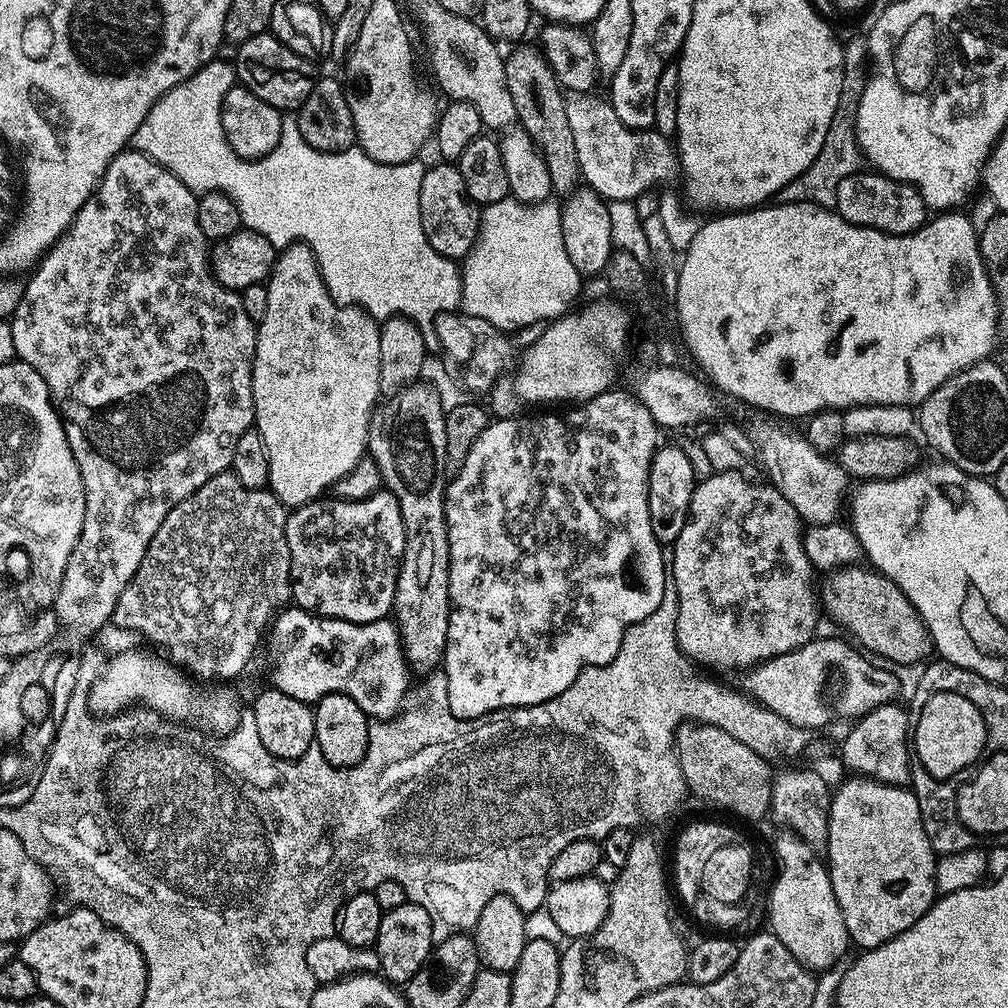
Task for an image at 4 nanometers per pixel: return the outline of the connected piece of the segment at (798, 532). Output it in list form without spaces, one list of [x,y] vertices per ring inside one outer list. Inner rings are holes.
[[[713,471],[709,475],[705,480],[703,477],[697,483],[690,498],[686,526],[682,526],[682,534],[678,534],[675,544],[671,545],[674,550],[674,562],[670,565],[670,583],[676,587],[678,594],[677,642],[681,652],[701,669],[713,668],[716,672],[732,672],[735,668],[751,670],[763,664],[765,660],[772,660],[775,656],[792,652],[814,639],[817,635],[816,619],[822,616],[822,608],[818,603],[818,584],[812,581],[814,569],[804,549],[805,529],[802,527],[800,515],[794,510],[794,506],[790,506],[790,502],[786,502],[786,498],[782,498],[779,490],[767,482],[755,484],[754,481],[747,480],[739,471]]]

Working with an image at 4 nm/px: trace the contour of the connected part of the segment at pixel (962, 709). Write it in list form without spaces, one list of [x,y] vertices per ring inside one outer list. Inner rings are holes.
[[[934,694],[922,708],[921,719],[914,725],[912,748],[915,759],[926,766],[931,776],[953,779],[958,772],[968,767],[987,745],[985,722],[968,698],[960,694]]]

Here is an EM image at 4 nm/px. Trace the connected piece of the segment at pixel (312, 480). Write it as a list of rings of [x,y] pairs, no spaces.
[[[297,242],[288,245],[277,255],[276,265],[266,281],[268,293],[266,294],[266,318],[258,322],[256,330],[256,356],[252,359],[252,401],[256,418],[255,431],[259,432],[262,442],[266,446],[266,454],[270,462],[268,471],[268,488],[289,509],[299,508],[301,504],[309,504],[311,500],[321,499],[326,489],[336,484],[338,478],[350,474],[354,466],[366,454],[368,446],[368,427],[372,413],[381,399],[380,367],[378,366],[378,342],[380,341],[380,324],[373,320],[363,308],[359,306],[341,306],[335,304],[330,298],[328,288],[320,273],[320,266],[316,256],[307,244]]]

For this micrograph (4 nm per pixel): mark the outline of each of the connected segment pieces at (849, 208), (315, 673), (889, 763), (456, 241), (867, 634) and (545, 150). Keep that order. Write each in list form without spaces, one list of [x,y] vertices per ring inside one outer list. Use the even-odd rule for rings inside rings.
[[[859,170],[838,183],[834,211],[846,222],[873,228],[887,236],[911,236],[929,219],[930,212],[918,189],[900,180],[891,180],[875,170]]]
[[[288,606],[275,617],[271,628],[271,687],[309,706],[331,692],[346,694],[369,718],[391,718],[401,711],[410,665],[404,659],[400,634],[391,619],[355,624]]]
[[[899,703],[883,704],[860,717],[848,732],[840,756],[849,773],[860,778],[876,780],[880,784],[904,786],[910,780],[910,725],[907,707]]]
[[[436,162],[429,167],[422,178],[420,191],[420,217],[426,230],[426,238],[440,256],[459,261],[467,256],[474,246],[480,229],[481,209],[466,194],[466,182],[462,182],[459,167],[452,162]]]
[[[842,566],[825,580],[828,581],[822,584],[823,611],[827,615],[829,612],[865,653],[881,656],[876,658],[889,660],[884,661],[889,665],[917,666],[923,665],[933,655],[932,636],[918,610],[914,610],[910,598],[906,598],[890,578],[866,566]]]
[[[524,42],[513,48],[516,49],[504,56],[504,69],[506,90],[510,90],[510,98],[514,98],[516,120],[519,127],[527,130],[544,156],[546,170],[550,170],[553,193],[566,194],[577,185],[581,174],[578,154],[574,150],[574,134],[570,134],[570,118],[565,93],[554,78],[554,70],[550,70],[539,47],[532,45],[531,48],[528,42]]]

